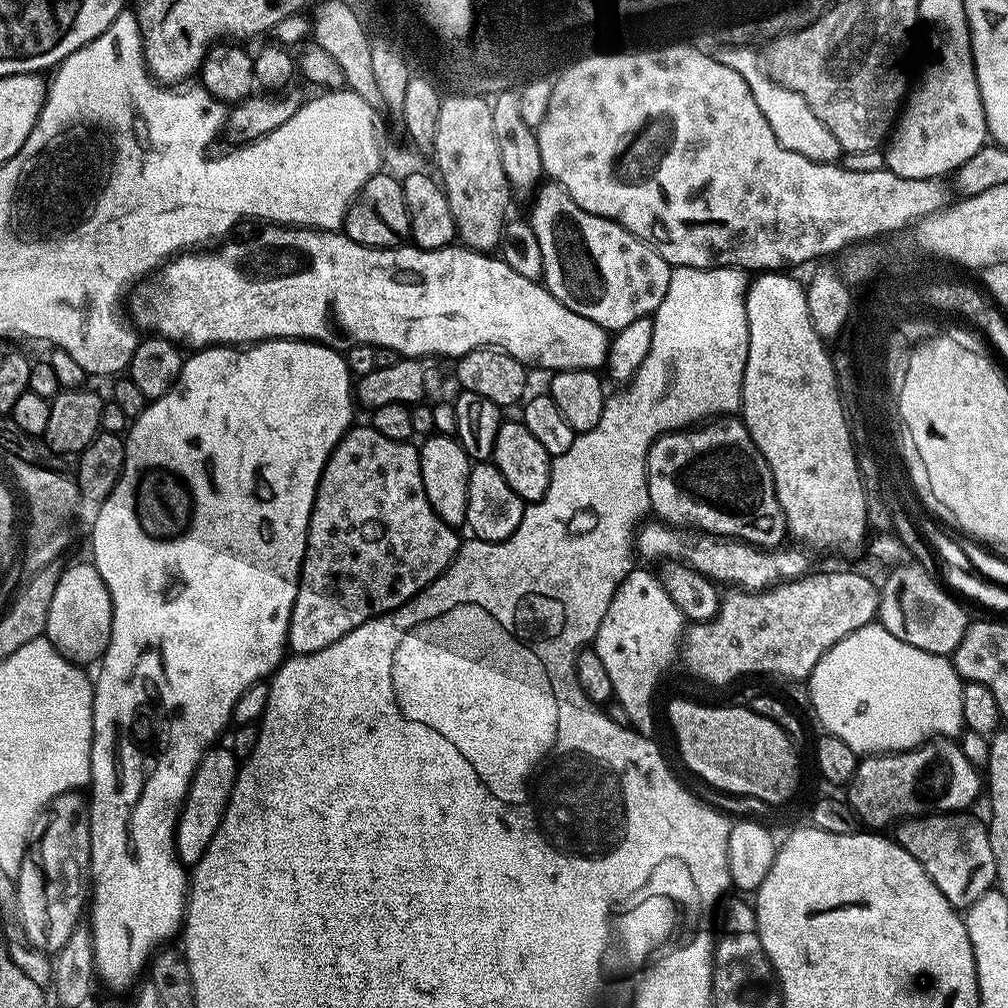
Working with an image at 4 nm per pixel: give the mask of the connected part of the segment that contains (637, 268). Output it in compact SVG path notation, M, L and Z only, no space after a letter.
M541 183L532 198L530 223L538 238L538 246L542 246L542 283L550 294L554 294L554 298L558 298L558 302L574 310L574 314L582 314L582 318L598 322L598 326L612 334L630 326L630 322L638 322L638 318L655 314L662 298L666 298L673 265L664 261L653 245L645 244L633 232L627 232L622 225L605 216L595 216L582 210L582 206L578 206L578 202L574 202L574 198L570 198L568 191L558 183Z

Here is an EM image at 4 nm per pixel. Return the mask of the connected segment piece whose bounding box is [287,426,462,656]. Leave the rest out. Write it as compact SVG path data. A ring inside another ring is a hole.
M373 426L349 428L348 433L341 438L338 446L330 454L314 498L314 506L308 523L308 551L305 552L304 564L300 567L300 585L290 614L287 647L298 656L309 656L318 650L326 650L326 646L338 642L338 638L350 634L350 630L362 626L373 616L393 612L408 600L413 600L427 584L437 580L455 560L462 543L462 536L456 532L459 531L453 525L442 522L442 518L438 518L434 506L430 506L426 498L426 490L422 486L420 450L415 443L407 440L395 441L394 438L388 438Z

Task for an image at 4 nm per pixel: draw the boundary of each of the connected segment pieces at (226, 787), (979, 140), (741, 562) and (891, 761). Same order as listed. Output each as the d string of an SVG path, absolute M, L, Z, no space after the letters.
M220 747L209 748L200 760L200 765L196 767L196 773L188 787L188 797L185 798L184 806L180 810L180 818L176 821L176 854L181 864L185 866L195 866L202 858L202 854L206 854L236 785L236 754L231 747Z
M971 55L932 60L925 66L916 89L907 93L883 149L883 163L889 172L902 178L944 178L947 172L948 175L955 173L962 162L966 162L966 158L974 158L974 154L978 154L988 139L984 107L980 102L976 68Z
M663 522L648 523L641 523L636 533L634 548L639 555L641 552L648 560L679 562L698 570L720 586L732 584L728 586L735 586L746 592L758 592L786 580L798 580L809 571L808 556L800 546L777 546L765 550L731 538L717 538Z
M933 738L906 752L865 755L847 785L846 799L861 825L884 830L891 820L907 816L960 814L971 809L968 807L982 796L982 776L976 772L977 765L962 754L955 739Z

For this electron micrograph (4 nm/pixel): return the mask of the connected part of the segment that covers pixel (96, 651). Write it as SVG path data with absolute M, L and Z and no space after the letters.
M85 560L63 569L50 602L45 635L69 659L82 664L99 661L112 637L112 595L96 565Z

